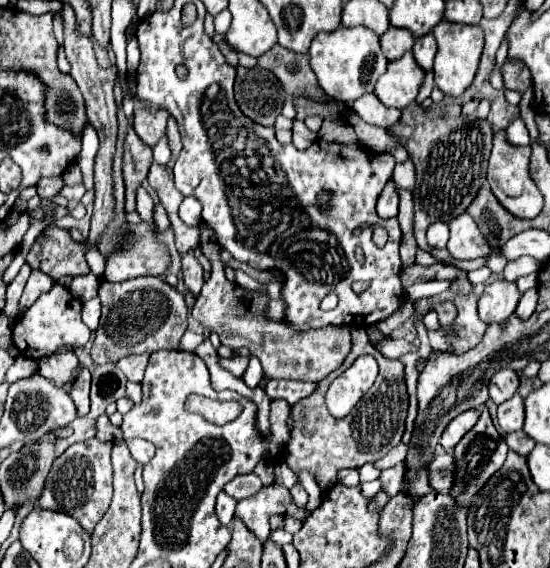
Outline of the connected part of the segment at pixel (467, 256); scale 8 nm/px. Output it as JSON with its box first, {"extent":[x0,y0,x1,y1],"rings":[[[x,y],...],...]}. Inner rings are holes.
{"extent":[447,212,493,260],"rings":[[[467,212],[449,222],[449,231],[447,250],[455,260],[471,260],[493,254],[493,248],[485,242],[475,220]]]}

